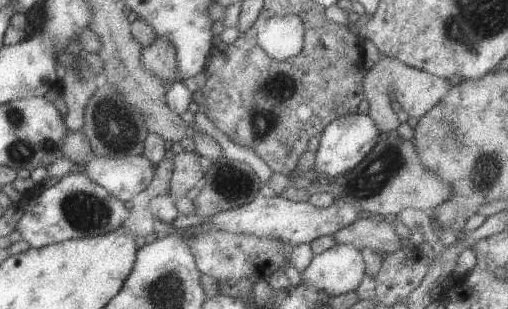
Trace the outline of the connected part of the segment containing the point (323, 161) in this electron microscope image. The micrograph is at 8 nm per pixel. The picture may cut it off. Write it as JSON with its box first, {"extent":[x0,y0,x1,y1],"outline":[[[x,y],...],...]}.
{"extent":[314,113,378,177],"outline":[[[352,113],[333,119],[324,127],[316,143],[314,171],[328,177],[336,177],[352,169],[377,144],[378,134],[376,125],[366,114]]]}

